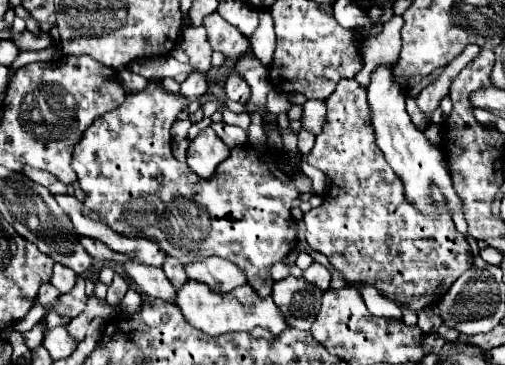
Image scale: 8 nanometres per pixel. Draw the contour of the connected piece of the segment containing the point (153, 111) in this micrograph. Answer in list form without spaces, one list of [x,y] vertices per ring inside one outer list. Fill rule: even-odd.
[[[149,81],[145,91],[129,93],[117,111],[101,115],[101,119],[85,131],[81,143],[77,143],[73,151],[73,171],[85,191],[83,213],[105,223],[119,235],[153,239],[165,255],[179,259],[183,265],[211,255],[223,257],[235,263],[247,275],[247,283],[261,299],[265,299],[271,295],[271,287],[275,283],[271,277],[271,267],[295,249],[295,221],[291,217],[291,203],[312,189],[311,179],[301,169],[301,155],[291,155],[291,164],[279,167],[277,157],[269,149],[239,145],[231,149],[229,159],[217,167],[213,177],[201,179],[171,153],[171,125],[181,113],[183,103],[183,97],[165,93],[159,83]],[[277,171],[290,172],[290,179],[281,181]]]

